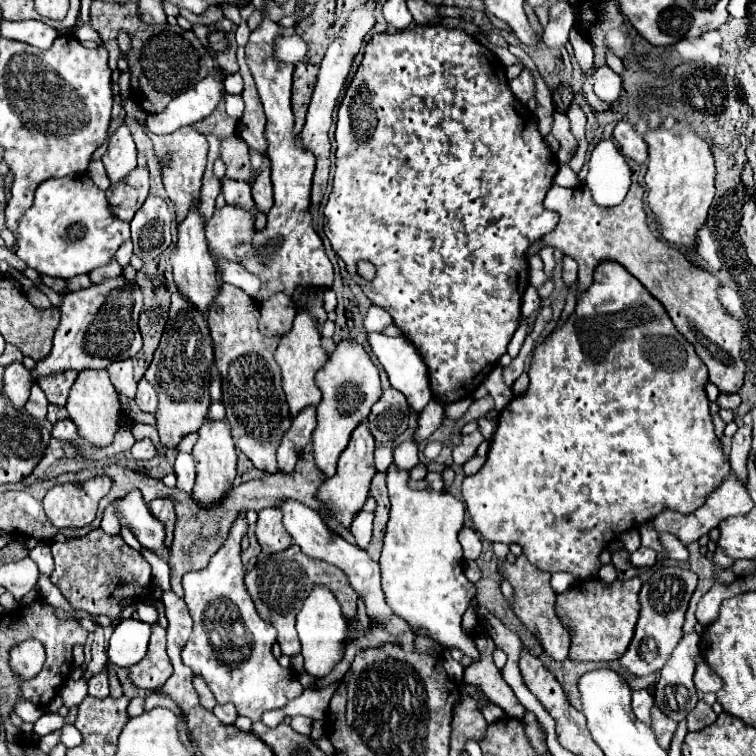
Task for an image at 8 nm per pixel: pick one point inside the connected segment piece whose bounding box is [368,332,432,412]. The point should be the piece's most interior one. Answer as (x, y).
(400, 359)

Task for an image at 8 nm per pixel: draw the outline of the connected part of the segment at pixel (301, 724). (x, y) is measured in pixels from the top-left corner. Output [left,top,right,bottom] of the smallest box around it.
[290,716,312,734]

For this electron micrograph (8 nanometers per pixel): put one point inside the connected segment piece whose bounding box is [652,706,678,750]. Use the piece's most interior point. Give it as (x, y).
(664, 727)

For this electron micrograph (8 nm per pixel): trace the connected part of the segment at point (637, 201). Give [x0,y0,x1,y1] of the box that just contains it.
[544,182,746,392]

